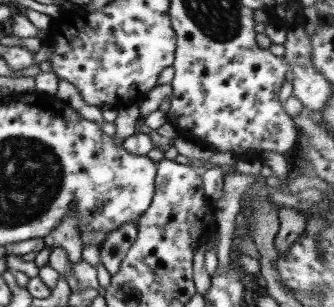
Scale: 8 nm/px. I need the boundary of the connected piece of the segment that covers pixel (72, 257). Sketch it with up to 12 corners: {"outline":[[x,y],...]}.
{"outline":[[73,213],[45,239],[48,247],[65,249],[71,265],[82,258]]}

